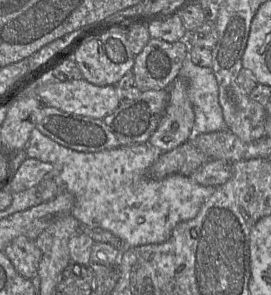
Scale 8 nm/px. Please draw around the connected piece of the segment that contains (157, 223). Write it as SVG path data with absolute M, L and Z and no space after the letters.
M34 128L25 151L29 158L50 163L57 170L58 177L62 180L62 189L74 197L72 215L80 225L106 229L119 237L125 247L165 242L179 223L189 221L198 214L202 205L216 190L216 187L202 186L190 176L180 174L170 175L162 180L148 178L148 168L162 153L148 143L121 145L101 152L78 152L60 145L38 128Z

